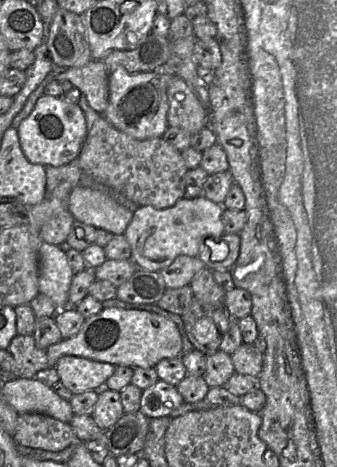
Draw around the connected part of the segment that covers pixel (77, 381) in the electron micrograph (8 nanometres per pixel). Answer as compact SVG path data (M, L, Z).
M62 356L55 365L60 382L73 395L101 390L113 375L115 367L110 363L78 356Z

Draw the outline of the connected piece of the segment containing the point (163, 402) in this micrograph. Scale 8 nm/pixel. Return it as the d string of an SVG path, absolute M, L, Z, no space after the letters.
M158 380L153 386L142 390L139 411L149 418L166 417L183 402L176 386Z

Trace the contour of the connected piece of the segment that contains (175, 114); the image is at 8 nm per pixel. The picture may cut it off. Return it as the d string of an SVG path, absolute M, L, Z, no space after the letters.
M173 76L168 86L168 126L193 135L207 126L207 111L196 93L179 76Z

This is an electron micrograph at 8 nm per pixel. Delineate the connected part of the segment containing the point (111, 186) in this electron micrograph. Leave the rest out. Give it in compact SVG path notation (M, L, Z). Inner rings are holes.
M101 115L88 130L77 160L86 174L102 184L118 202L134 212L139 206L169 208L184 197L188 167L181 152L163 138L136 139L115 128L104 115Z

